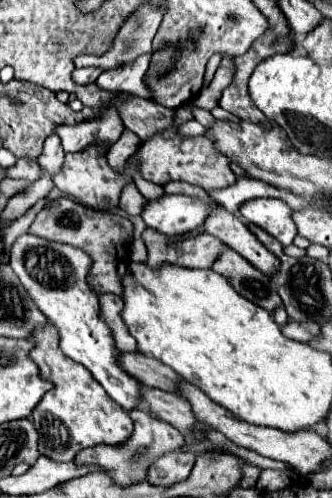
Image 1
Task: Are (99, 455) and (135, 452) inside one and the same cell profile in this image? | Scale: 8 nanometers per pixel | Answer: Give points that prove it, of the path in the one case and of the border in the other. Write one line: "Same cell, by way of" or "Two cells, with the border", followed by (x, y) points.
Same cell, by way of (117, 457)

